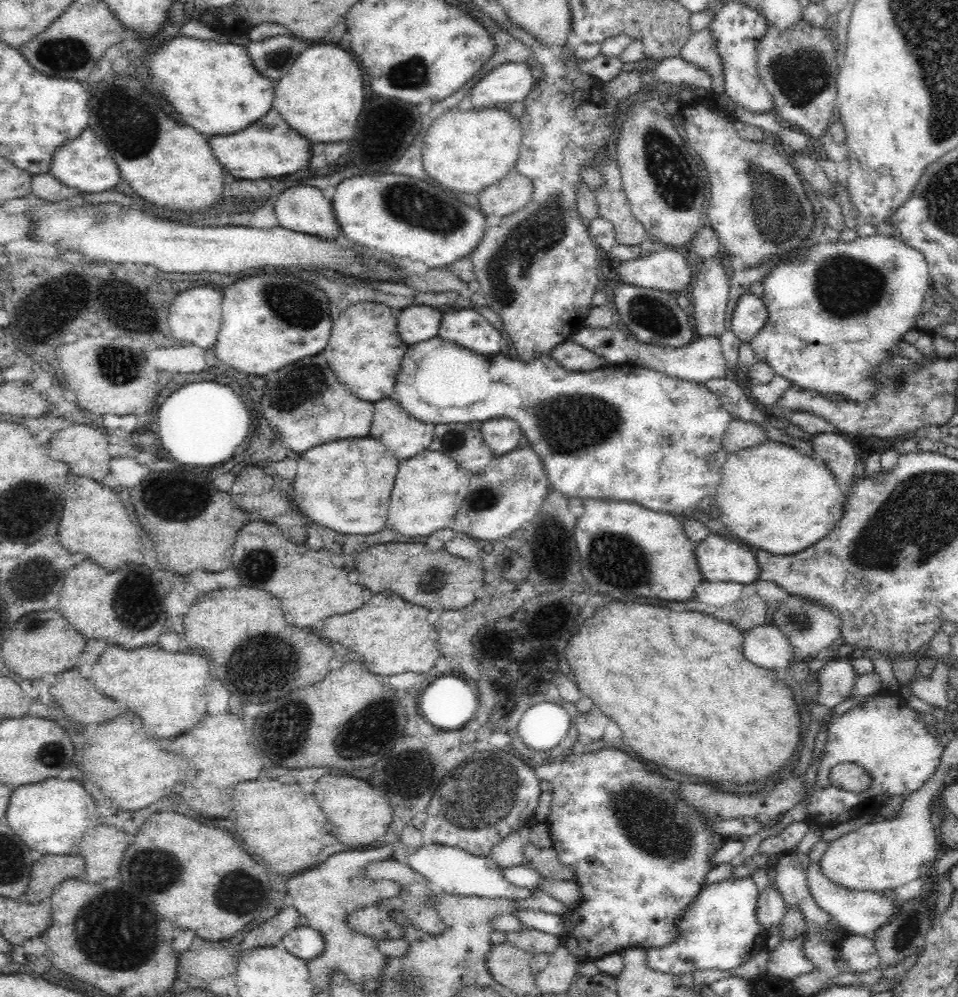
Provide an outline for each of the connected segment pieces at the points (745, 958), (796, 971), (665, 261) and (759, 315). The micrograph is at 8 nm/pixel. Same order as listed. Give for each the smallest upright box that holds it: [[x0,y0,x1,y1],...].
[[646,875,767,977],[768,934,815,979],[613,246,692,294],[731,292,768,343]]

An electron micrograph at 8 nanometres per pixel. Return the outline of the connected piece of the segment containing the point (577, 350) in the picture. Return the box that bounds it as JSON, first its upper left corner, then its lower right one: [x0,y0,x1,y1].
[550,338,608,371]

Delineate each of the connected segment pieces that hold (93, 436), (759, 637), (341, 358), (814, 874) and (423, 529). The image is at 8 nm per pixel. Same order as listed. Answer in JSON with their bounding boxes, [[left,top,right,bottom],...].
[[50,422,110,482],[743,624,796,674],[324,301,409,402],[807,861,904,938],[388,449,472,539]]

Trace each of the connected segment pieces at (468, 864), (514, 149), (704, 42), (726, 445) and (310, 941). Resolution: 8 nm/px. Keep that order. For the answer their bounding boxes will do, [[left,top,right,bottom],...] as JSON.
[[407,844,531,900],[422,108,521,194],[680,28,725,94],[722,419,772,454],[281,923,325,962]]

